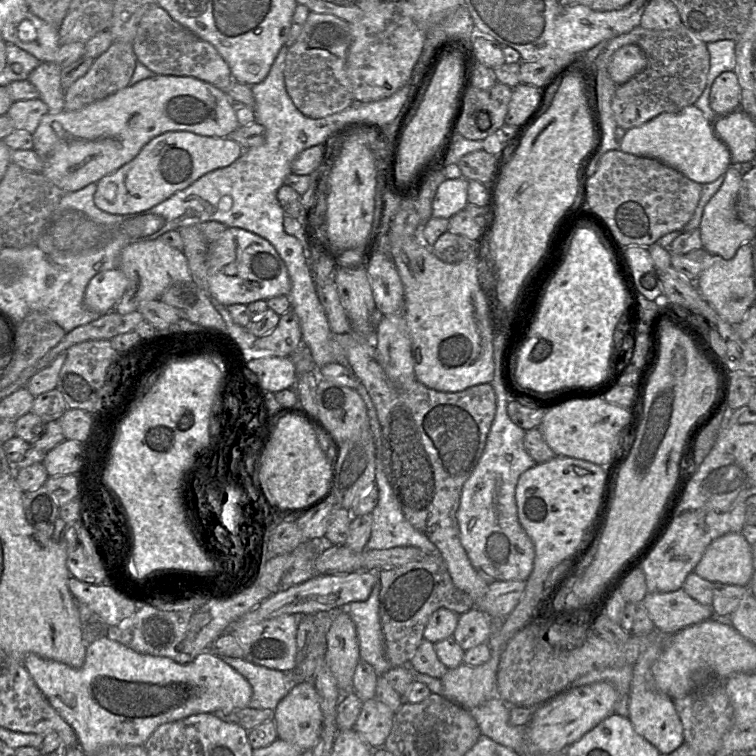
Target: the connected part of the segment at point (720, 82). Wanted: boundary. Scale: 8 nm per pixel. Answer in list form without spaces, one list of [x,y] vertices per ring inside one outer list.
[[[733,71],[722,72],[714,80],[709,103],[715,114],[726,114],[741,106],[741,88]]]

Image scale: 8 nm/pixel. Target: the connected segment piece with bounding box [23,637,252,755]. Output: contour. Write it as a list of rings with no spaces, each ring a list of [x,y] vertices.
[[[103,637],[87,646],[85,662],[80,668],[34,653],[24,657],[23,665],[52,707],[75,731],[78,746],[87,755],[95,755],[111,746],[143,745],[162,724],[199,713],[214,713],[217,710],[230,712],[236,708],[245,708],[252,697],[250,683],[211,649],[202,651],[191,663],[179,664],[167,657],[136,652]]]

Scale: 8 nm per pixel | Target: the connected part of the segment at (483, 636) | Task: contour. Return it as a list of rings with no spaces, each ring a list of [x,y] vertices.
[[[475,607],[459,615],[457,627],[453,634],[456,642],[465,651],[488,642],[490,635],[490,615]]]

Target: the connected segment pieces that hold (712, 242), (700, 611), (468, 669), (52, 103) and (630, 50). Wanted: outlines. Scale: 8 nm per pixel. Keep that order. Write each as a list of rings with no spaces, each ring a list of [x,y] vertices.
[[[734,167],[728,168],[721,187],[706,204],[700,223],[703,248],[725,260],[732,259],[741,245],[752,243],[753,227],[742,222],[736,214],[736,200],[742,177],[743,175]]]
[[[683,588],[665,593],[647,593],[639,605],[648,612],[655,628],[664,636],[672,636],[686,627],[714,617],[712,606],[697,602]]]
[[[492,651],[490,659],[478,666],[462,663],[448,669],[440,679],[447,699],[471,709],[496,697],[497,669],[500,661],[499,651]]]
[[[41,62],[28,76],[40,92],[40,98],[48,105],[50,112],[58,113],[65,109],[65,91],[61,85],[62,67],[55,62]]]
[[[628,44],[616,50],[608,64],[610,78],[617,84],[626,83],[647,65],[643,50],[636,44]]]

